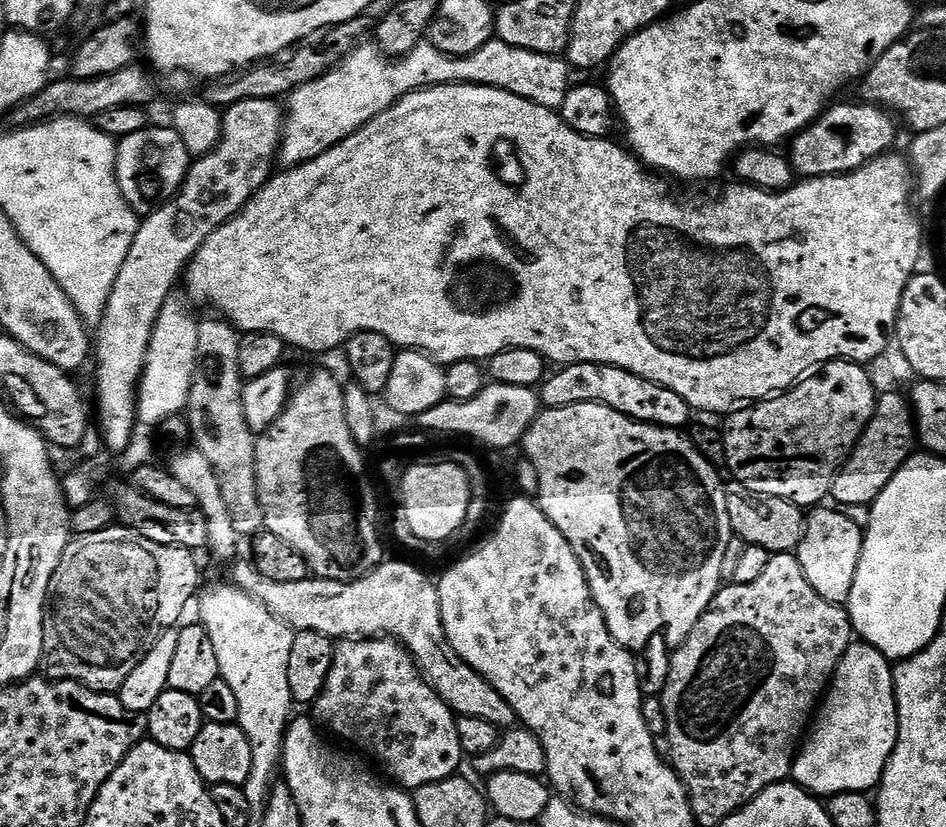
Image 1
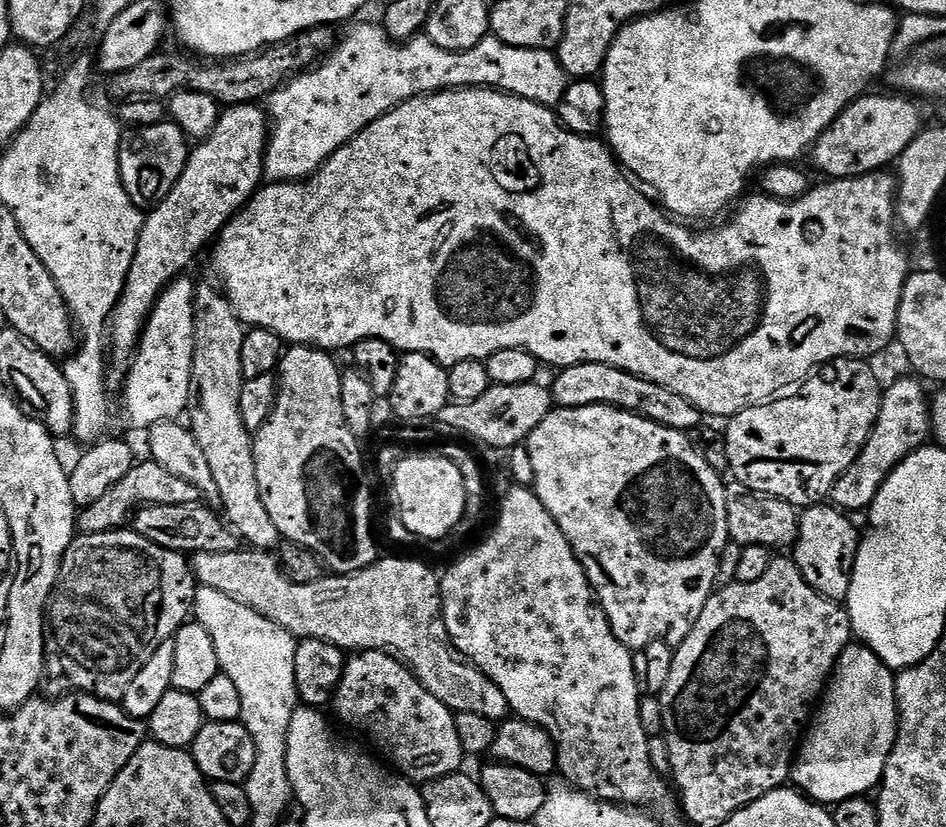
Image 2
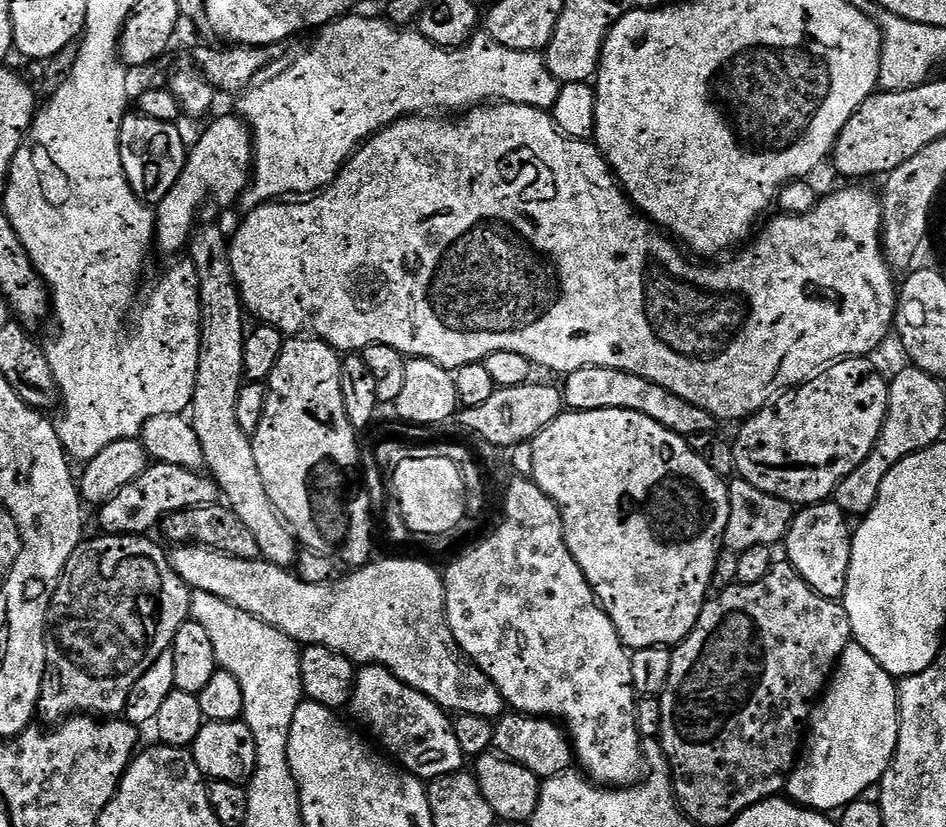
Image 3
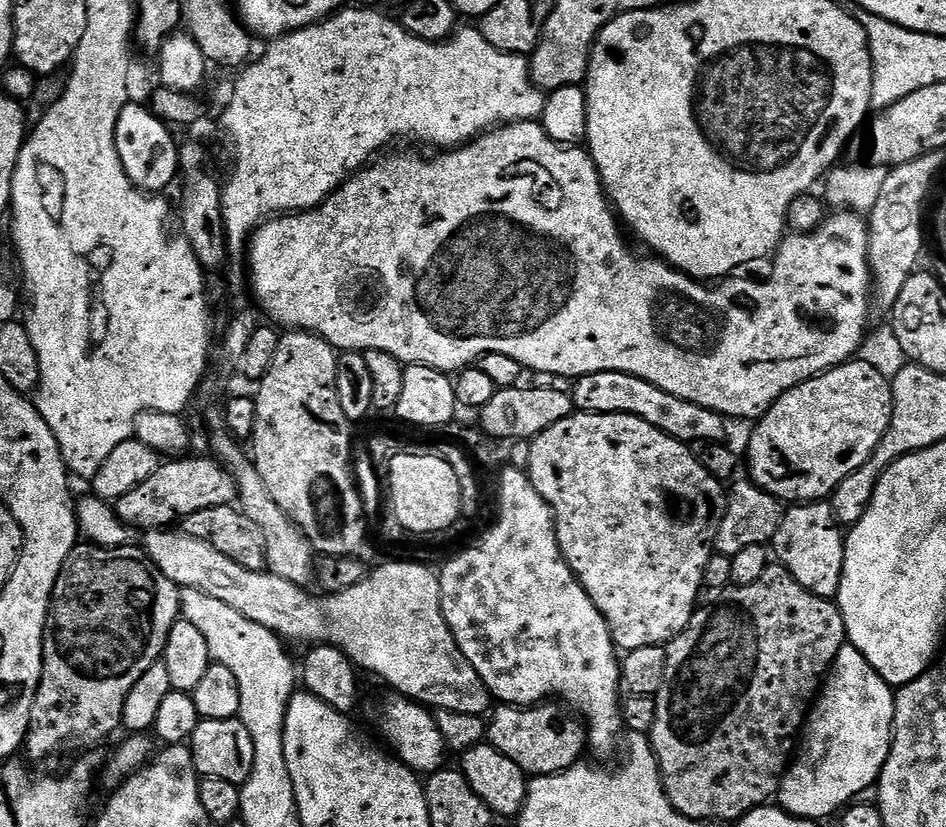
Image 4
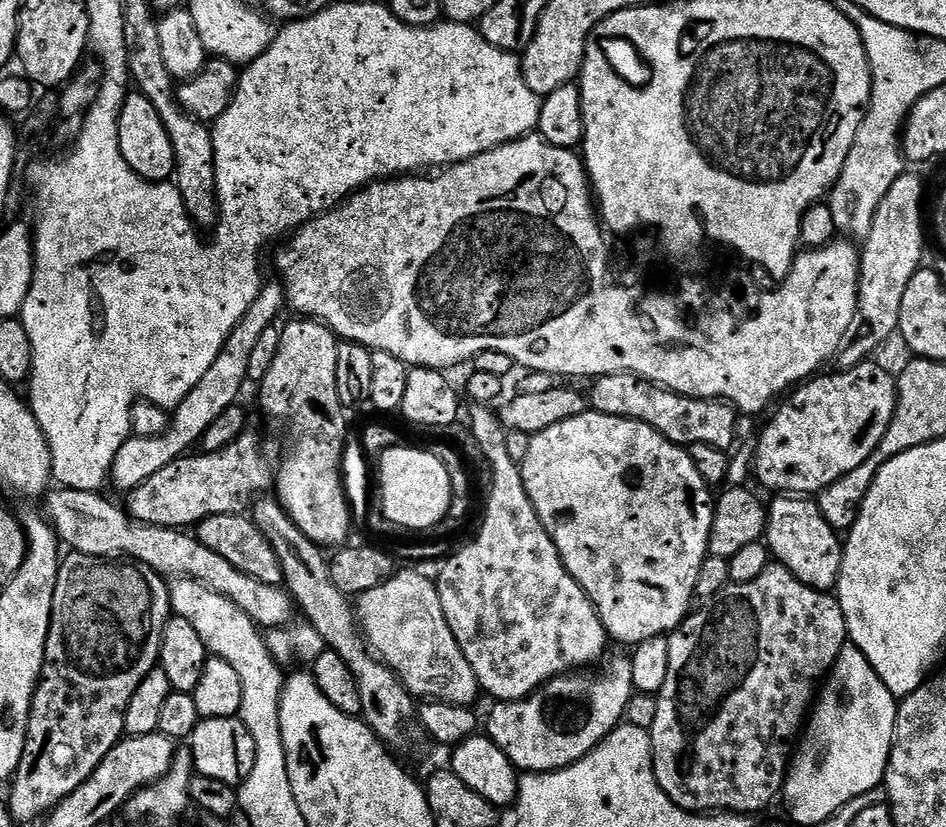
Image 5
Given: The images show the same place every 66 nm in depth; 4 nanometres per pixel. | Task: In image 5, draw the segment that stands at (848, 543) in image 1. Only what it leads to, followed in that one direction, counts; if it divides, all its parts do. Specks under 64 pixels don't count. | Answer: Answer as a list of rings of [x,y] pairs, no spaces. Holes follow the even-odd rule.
[[[784,494],[766,508],[766,543],[769,553],[806,586],[831,593],[840,583],[844,550],[836,529],[820,513],[819,503],[812,498]]]

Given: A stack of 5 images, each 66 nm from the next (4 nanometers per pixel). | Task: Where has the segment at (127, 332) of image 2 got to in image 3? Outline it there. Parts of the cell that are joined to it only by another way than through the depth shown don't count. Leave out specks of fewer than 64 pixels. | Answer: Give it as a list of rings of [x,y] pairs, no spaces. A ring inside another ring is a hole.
[[[239,115],[220,116],[200,136],[196,145],[186,152],[184,169],[174,182],[170,194],[155,205],[156,230],[154,244],[164,252],[183,253],[188,247],[192,229],[198,223],[196,215],[200,207],[209,200],[212,204],[224,208],[227,204],[239,201],[243,197],[254,171],[254,132]]]

